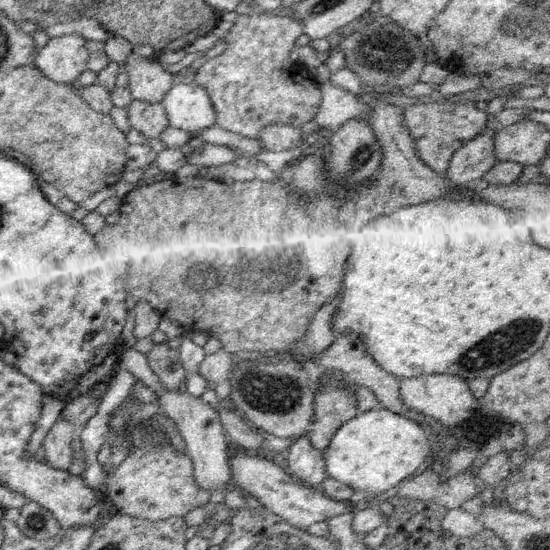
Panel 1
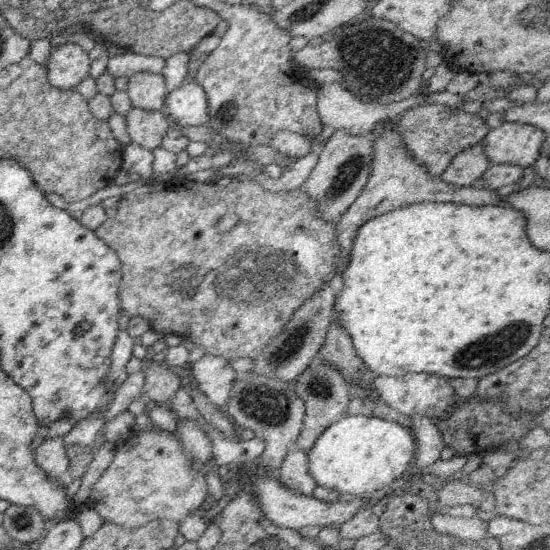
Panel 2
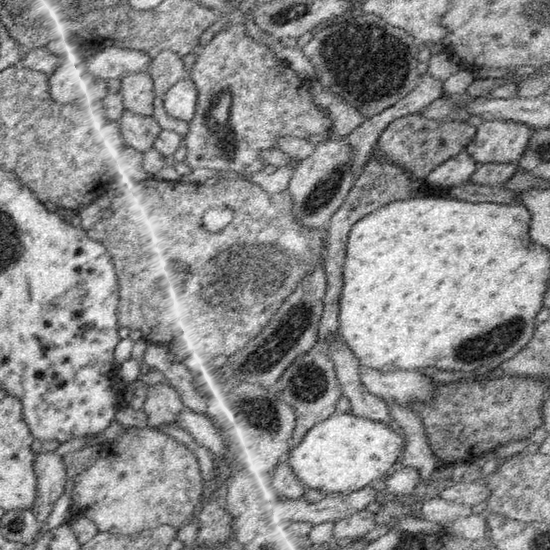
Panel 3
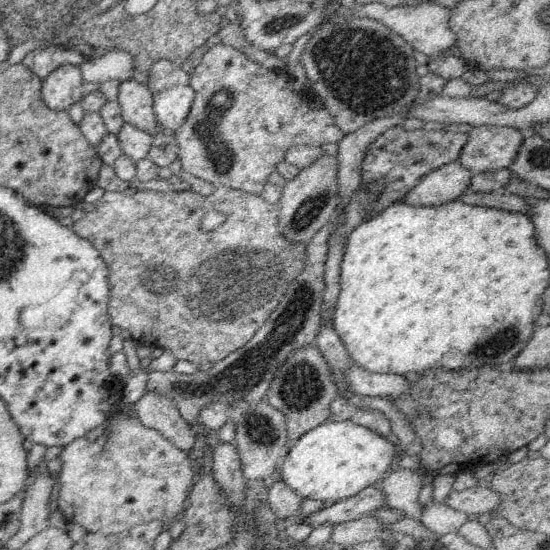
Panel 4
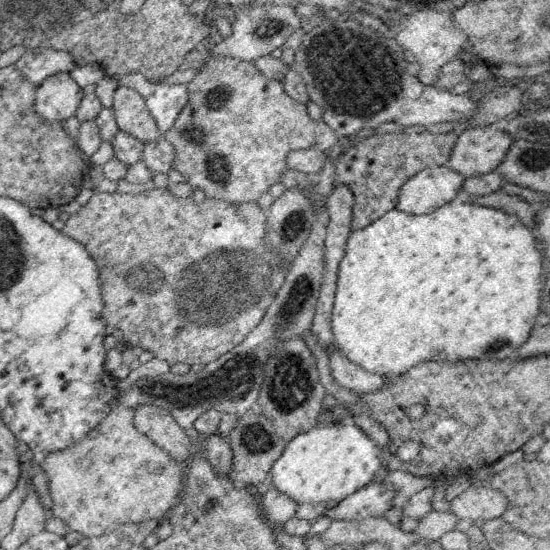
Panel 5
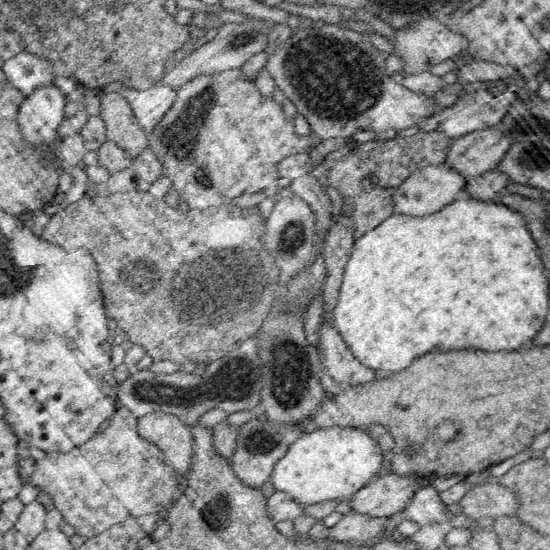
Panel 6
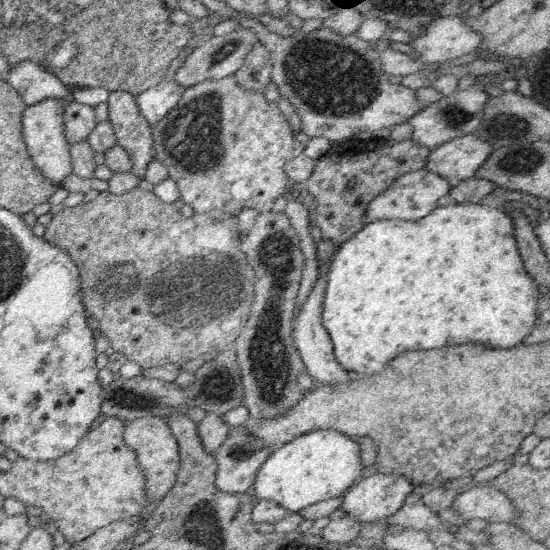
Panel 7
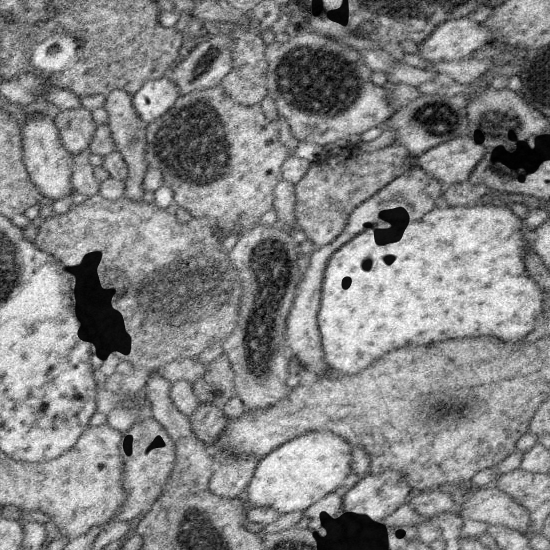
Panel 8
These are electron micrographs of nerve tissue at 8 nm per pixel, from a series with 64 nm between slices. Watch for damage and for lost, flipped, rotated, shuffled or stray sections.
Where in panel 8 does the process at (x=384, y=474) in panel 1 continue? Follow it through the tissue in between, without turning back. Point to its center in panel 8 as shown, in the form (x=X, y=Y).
(x=311, y=467)

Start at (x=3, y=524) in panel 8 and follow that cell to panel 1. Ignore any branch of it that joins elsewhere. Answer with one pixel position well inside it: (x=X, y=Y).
(x=57, y=444)

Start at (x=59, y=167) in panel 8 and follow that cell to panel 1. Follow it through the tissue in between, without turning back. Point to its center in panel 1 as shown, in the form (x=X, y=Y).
(x=64, y=60)

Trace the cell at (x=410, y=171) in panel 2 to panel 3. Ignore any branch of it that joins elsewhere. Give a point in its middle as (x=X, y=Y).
(x=382, y=182)

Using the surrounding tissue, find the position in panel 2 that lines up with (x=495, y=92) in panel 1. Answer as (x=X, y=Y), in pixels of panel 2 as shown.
(x=499, y=91)

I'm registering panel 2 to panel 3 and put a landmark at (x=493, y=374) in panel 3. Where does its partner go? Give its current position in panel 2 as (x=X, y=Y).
(x=495, y=378)

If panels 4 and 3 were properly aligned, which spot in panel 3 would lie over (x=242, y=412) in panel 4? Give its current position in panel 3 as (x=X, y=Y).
(x=237, y=409)

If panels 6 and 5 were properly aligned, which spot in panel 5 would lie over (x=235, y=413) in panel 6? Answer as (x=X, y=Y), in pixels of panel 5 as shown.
(x=225, y=416)

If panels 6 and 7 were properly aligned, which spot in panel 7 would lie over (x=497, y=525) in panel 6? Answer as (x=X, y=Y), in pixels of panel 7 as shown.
(x=487, y=528)

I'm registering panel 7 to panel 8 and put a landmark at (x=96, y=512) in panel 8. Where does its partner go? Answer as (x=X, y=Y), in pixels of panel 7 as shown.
(x=96, y=512)

